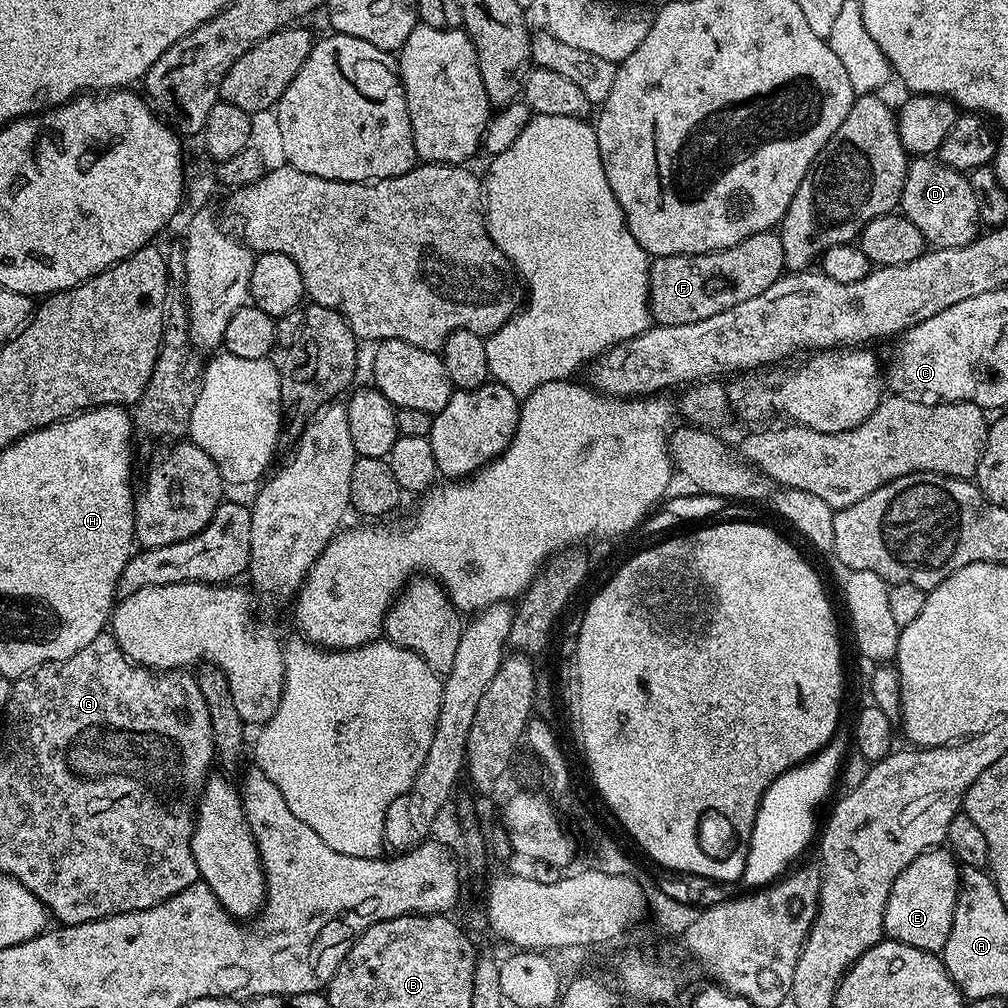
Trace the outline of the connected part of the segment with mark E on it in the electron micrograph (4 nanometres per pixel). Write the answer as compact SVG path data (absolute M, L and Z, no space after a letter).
M943 847L933 848L914 858L890 886L890 898L886 902L884 934L889 940L897 940L918 950L943 953L946 938L950 938L950 926L954 926L954 906L960 893L962 868L955 855Z

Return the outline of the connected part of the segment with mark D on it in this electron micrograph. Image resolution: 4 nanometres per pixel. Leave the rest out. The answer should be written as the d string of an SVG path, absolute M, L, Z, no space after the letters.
M916 158L909 163L898 208L906 219L922 230L925 241L933 249L954 246L965 248L976 239L982 228L978 200L969 177L936 158Z

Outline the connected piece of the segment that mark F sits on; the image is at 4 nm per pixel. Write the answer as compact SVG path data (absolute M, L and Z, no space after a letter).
M776 230L754 234L740 244L717 252L697 256L658 256L648 266L648 308L652 311L652 319L656 324L686 326L702 322L702 318L714 318L714 314L722 314L722 310L730 310L730 306L762 294L762 290L774 286L774 282L785 275L785 272L782 242L780 233Z

